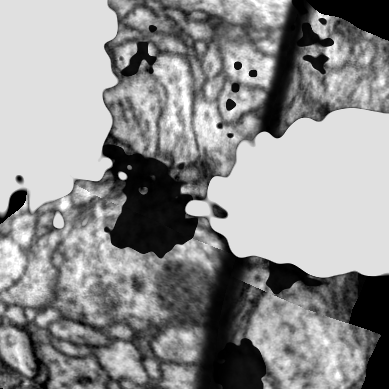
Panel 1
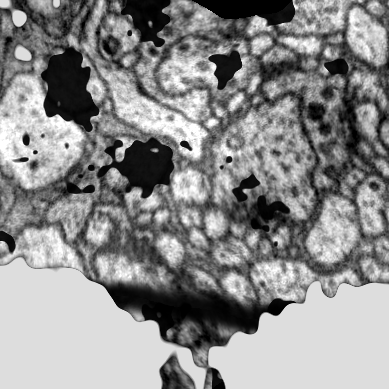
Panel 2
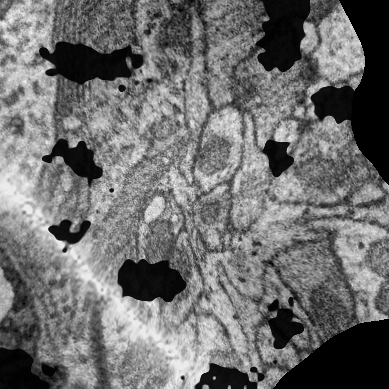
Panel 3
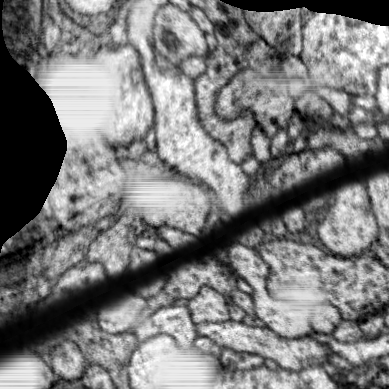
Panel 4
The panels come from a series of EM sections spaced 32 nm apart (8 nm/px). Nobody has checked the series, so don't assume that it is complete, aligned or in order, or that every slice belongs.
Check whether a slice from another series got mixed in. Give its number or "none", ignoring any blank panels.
3

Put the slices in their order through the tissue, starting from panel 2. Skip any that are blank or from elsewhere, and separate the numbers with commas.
2, 4, 1

